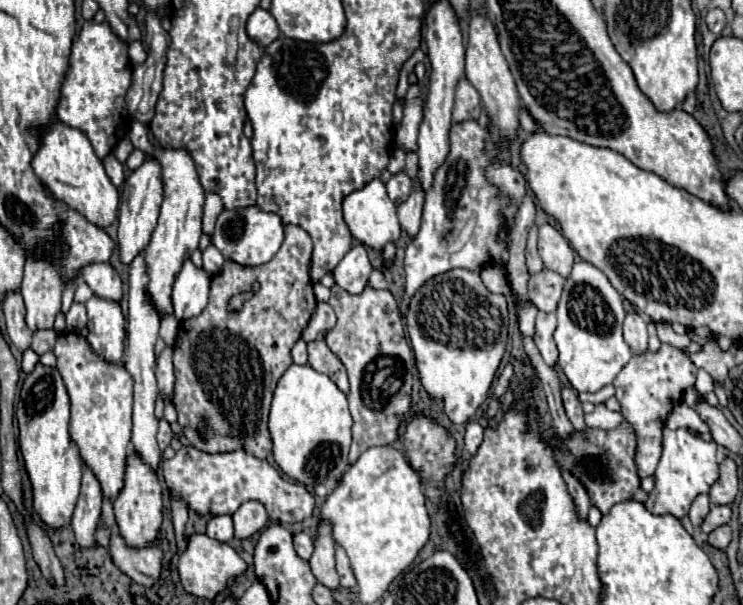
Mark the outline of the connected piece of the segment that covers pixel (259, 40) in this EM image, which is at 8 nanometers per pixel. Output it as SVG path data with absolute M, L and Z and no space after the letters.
M256 8L250 14L250 18L246 22L246 32L260 48L266 48L268 44L272 44L280 36L280 30L274 22L274 16L262 8Z

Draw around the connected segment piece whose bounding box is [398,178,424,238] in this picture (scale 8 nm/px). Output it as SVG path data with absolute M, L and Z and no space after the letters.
M416 178L414 186L412 186L412 194L408 196L408 200L404 200L398 206L398 220L404 232L408 232L410 238L414 238L414 234L418 232L420 226L420 218L422 218L422 206L424 206L424 192L422 192L422 184Z

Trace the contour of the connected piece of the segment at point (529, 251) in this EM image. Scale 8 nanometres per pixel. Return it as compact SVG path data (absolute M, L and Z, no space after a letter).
M534 224L528 232L528 244L526 244L526 266L528 266L530 274L536 274L538 270L544 268L544 264L538 258L538 252L536 252L536 232L538 232L538 226Z

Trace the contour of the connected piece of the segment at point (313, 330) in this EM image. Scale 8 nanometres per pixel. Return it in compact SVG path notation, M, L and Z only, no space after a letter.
M320 302L320 304L316 306L316 312L314 312L314 316L310 318L306 330L302 332L302 340L310 342L310 340L324 338L326 332L334 326L334 322L336 322L336 316L334 316L332 306L326 304L326 302Z

